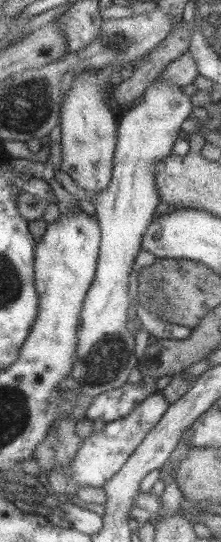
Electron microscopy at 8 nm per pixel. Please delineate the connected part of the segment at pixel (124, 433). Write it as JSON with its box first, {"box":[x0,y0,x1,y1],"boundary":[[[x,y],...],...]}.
{"box":[46,393,170,495],"boundary":[[[152,393],[136,404],[126,417],[106,422],[102,430],[95,430],[82,439],[72,462],[57,470],[46,473],[46,487],[60,494],[77,495],[79,487],[102,487],[116,471],[124,465],[124,461],[144,439],[144,436],[158,423],[170,403],[159,393]]]}

